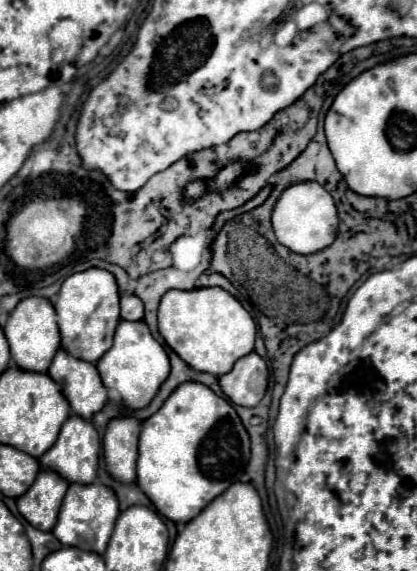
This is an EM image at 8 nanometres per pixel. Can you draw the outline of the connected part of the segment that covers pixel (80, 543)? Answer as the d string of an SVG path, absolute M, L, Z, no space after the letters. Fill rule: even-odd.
M101 483L69 485L61 511L59 511L57 525L53 527L53 535L61 541L61 545L103 555L107 549L107 543L109 543L109 537L113 533L117 515L119 515L119 503L117 503L115 493L109 487L105 487Z

